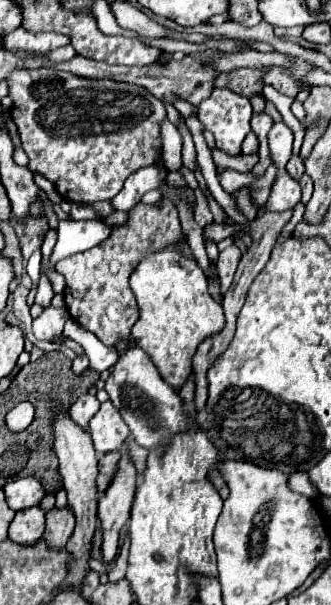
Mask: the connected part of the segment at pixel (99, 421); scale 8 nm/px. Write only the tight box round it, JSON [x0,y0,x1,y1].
[89,401,129,453]

